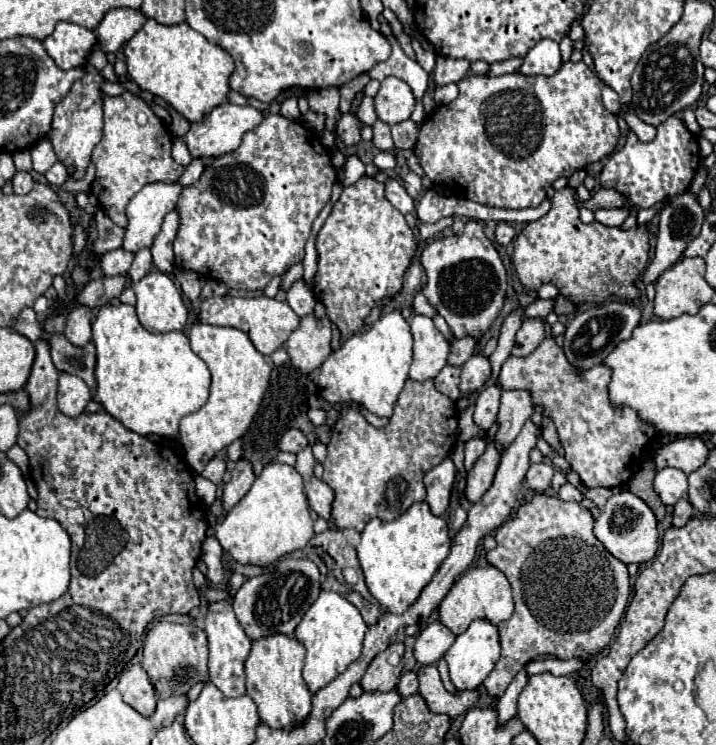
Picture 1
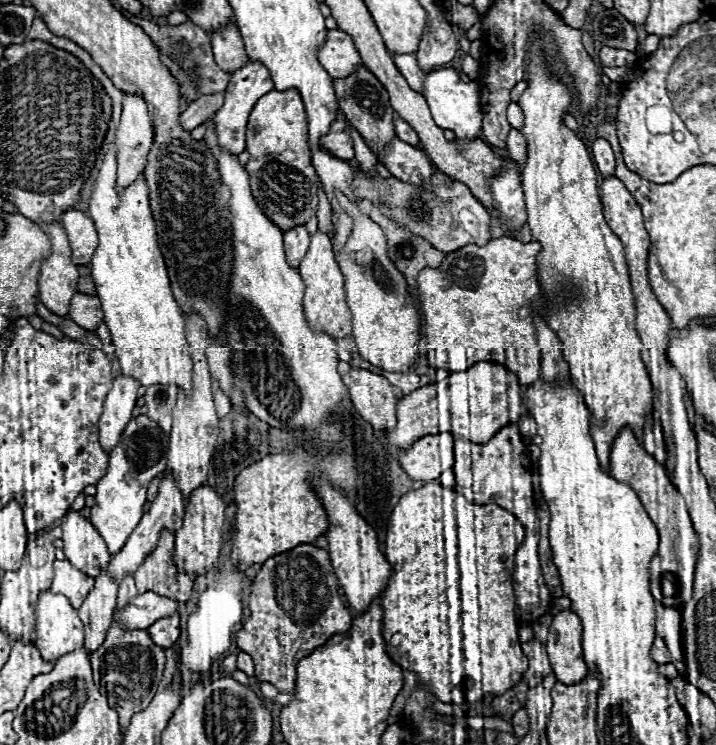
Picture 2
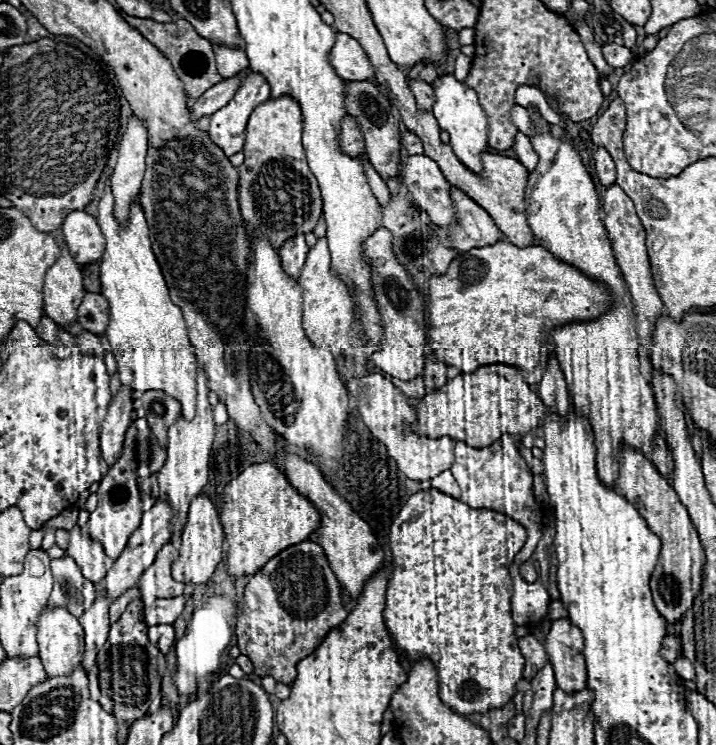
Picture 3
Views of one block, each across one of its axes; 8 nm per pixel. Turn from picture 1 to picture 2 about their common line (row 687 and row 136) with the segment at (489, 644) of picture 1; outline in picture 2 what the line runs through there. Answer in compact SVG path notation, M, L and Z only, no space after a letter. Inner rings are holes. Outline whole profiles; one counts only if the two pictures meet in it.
M438 68L430 72L424 80L424 96L432 110L436 124L444 130L452 130L456 140L474 140L482 128L482 110L480 110L480 94L476 82L462 82L458 72L452 68Z

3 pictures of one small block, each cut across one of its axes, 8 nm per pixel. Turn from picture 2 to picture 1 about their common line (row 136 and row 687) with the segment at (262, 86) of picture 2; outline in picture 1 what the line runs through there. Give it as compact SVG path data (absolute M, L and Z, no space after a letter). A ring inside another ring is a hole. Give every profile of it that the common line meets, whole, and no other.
M226 600L208 604L206 612L206 634L210 642L210 658L208 658L208 670L210 670L210 682L226 696L242 696L246 694L244 688L244 662L250 654L252 640L242 630L240 622L236 620L232 606Z

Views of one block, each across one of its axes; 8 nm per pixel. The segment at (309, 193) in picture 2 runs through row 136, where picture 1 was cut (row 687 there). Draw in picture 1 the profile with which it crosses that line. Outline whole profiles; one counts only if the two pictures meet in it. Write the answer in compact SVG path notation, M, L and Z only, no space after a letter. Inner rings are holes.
M270 634L252 642L250 656L244 662L246 694L256 702L260 720L270 728L292 728L294 724L306 720L312 710L312 694L302 678L304 654L304 644L286 634Z

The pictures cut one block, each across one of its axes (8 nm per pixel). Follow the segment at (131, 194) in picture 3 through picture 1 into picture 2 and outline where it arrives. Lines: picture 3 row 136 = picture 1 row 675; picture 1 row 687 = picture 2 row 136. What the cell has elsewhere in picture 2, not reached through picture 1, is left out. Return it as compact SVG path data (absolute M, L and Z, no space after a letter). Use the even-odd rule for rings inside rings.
M124 96L122 118L118 126L118 190L130 186L146 166L146 156L152 146L154 130L140 96Z

